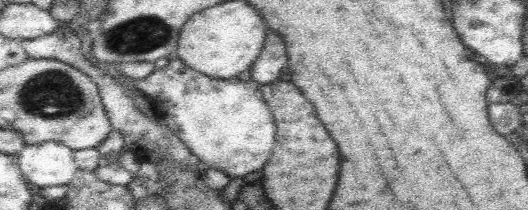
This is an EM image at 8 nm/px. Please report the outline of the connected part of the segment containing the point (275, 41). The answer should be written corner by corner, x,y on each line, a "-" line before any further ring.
269,29
263,49
255,63
251,65
253,69
247,75
253,75
253,81
257,81
259,85
267,85
267,83
273,83
280,79
279,77
283,73
281,69
285,65
287,65
285,41
277,31

